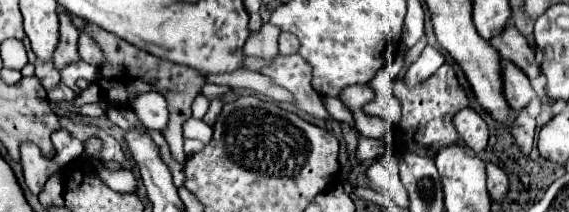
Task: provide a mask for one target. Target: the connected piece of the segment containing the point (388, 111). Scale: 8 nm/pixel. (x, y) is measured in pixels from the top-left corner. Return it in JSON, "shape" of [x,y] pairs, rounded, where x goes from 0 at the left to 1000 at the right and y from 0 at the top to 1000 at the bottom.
{"shape":[[[698,269],[684,288],[666,354],[649,392],[659,420],[659,467],[638,505],[638,524],[652,552],[670,552],[684,590],[698,599],[705,580],[705,486],[694,467],[687,392],[691,363],[698,363],[708,335],[708,269]]]}

